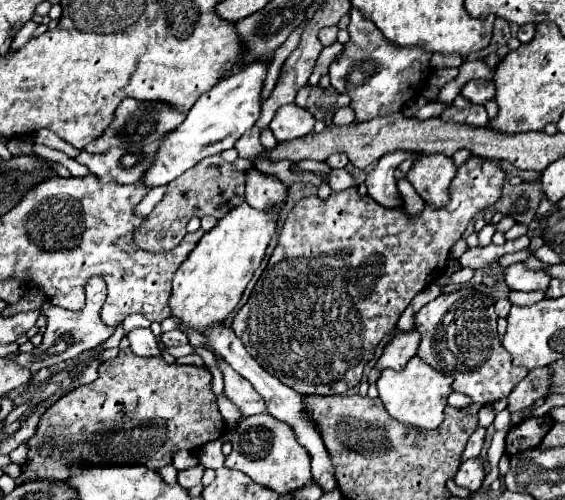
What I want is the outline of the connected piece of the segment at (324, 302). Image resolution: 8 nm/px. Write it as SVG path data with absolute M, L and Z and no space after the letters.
M470 156L462 166L458 166L458 174L454 176L450 188L448 188L448 204L444 208L428 208L428 204L424 204L424 210L416 216L408 214L404 204L396 206L396 208L386 208L380 206L374 198L360 196L358 188L346 188L342 192L332 192L326 200L318 198L318 196L308 196L302 198L292 212L288 214L286 222L284 222L284 230L278 238L278 246L274 248L266 270L260 276L260 282L256 282L248 302L236 312L236 318L232 322L232 330L236 332L236 336L244 342L244 346L248 348L248 352L254 356L254 360L272 376L276 376L282 384L288 384L292 390L296 390L298 394L316 394L316 396L334 396L334 394L344 394L346 390L352 390L354 386L358 386L360 378L362 378L362 370L364 366L374 358L374 350L378 346L378 342L384 338L384 334L392 332L400 314L406 310L406 306L412 302L412 298L424 290L428 284L432 284L432 280L436 276L440 276L446 266L448 266L448 254L450 248L462 238L468 222L480 214L482 210L486 210L488 206L492 206L500 194L502 194L502 186L506 182L506 172L500 168L500 160L488 160L482 156Z

